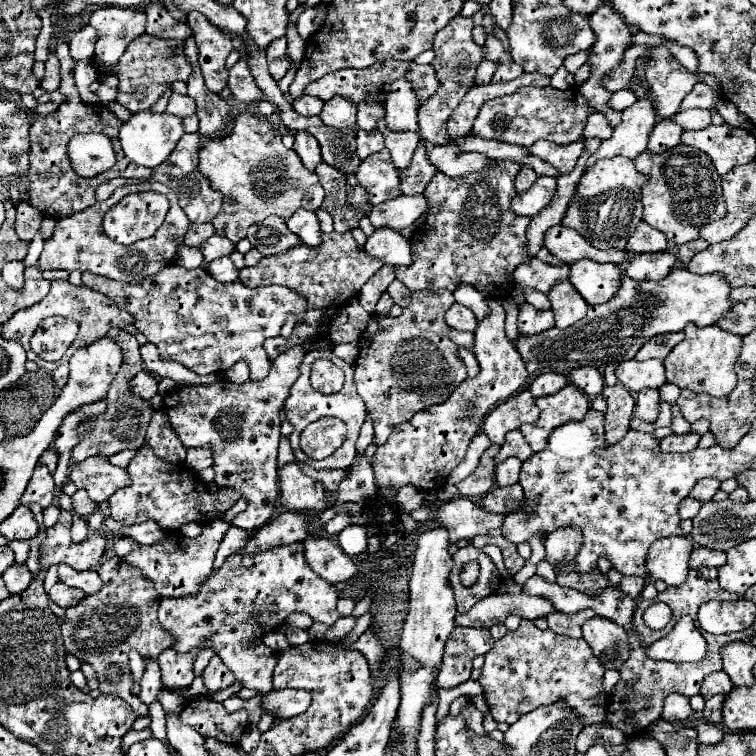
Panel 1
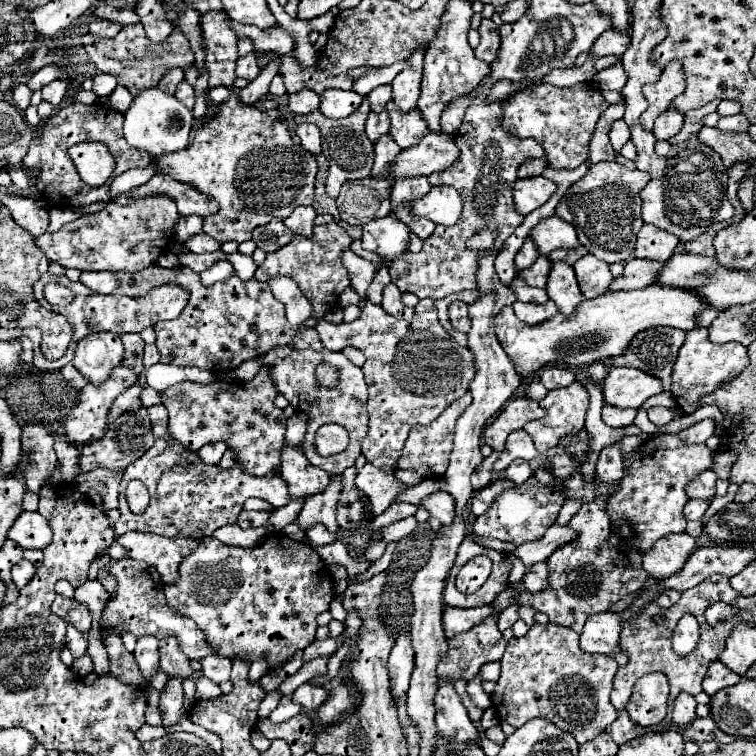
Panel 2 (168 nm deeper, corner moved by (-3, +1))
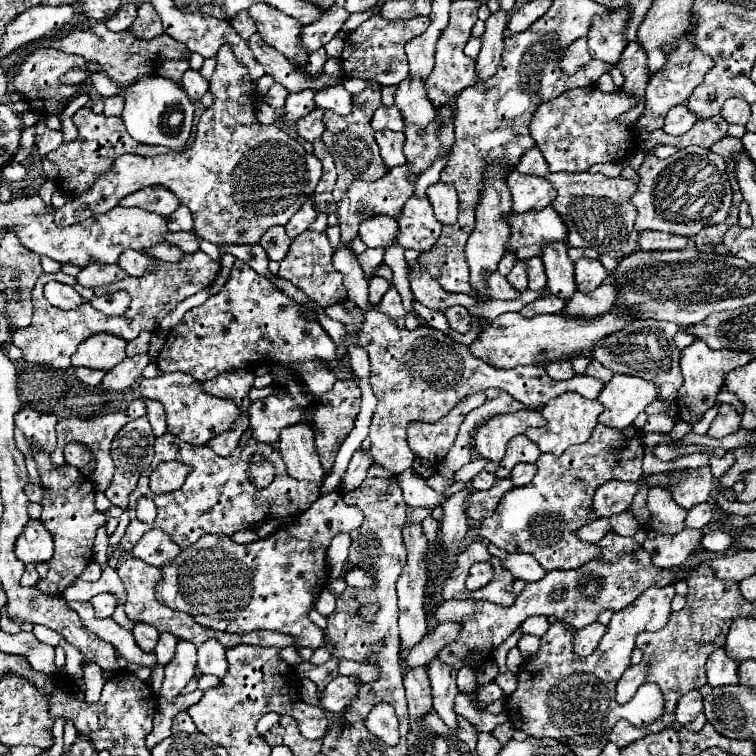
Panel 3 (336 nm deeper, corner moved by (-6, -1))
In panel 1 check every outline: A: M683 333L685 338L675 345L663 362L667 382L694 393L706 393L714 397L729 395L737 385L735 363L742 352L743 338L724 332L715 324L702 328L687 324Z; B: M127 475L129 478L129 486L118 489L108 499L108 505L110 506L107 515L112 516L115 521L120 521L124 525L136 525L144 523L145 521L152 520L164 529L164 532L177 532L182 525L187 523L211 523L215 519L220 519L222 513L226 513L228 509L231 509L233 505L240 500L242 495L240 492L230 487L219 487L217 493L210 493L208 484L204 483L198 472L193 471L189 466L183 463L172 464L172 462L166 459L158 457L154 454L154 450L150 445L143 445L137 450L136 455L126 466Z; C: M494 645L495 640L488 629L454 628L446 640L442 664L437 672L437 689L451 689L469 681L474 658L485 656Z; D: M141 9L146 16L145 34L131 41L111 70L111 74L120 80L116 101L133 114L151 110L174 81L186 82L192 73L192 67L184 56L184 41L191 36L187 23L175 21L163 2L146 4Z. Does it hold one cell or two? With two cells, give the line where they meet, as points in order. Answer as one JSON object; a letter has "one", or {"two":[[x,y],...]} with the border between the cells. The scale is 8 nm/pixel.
{"A":"one","B":"one","C":"one","D":{"two":[[145,34],[163,38],[175,38],[183,41]]}}

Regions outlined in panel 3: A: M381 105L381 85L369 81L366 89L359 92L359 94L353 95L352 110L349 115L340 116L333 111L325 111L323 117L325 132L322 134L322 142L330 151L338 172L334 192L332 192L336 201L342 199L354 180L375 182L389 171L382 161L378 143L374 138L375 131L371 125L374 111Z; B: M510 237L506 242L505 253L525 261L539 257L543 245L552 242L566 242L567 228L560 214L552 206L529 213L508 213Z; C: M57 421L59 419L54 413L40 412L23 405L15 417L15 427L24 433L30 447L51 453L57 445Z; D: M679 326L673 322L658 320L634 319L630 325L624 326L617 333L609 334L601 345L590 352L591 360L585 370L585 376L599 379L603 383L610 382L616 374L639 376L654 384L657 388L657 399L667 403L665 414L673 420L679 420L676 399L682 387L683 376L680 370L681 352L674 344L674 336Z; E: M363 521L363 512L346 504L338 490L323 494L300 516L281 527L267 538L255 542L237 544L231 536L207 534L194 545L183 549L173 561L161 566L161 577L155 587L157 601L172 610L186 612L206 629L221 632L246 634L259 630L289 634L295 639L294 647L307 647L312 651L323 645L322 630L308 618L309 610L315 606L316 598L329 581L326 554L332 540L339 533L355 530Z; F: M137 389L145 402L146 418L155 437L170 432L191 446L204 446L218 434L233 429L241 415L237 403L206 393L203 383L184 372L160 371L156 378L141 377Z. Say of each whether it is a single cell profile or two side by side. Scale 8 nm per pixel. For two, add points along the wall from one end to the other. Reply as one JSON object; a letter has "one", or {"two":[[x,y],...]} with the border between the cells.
{"A":"one","B":"one","C":"one","D":{"two":[[591,359],[596,359],[615,374]]},"E":"one","F":{"two":[[143,398],[157,400],[163,406],[167,431]]}}

